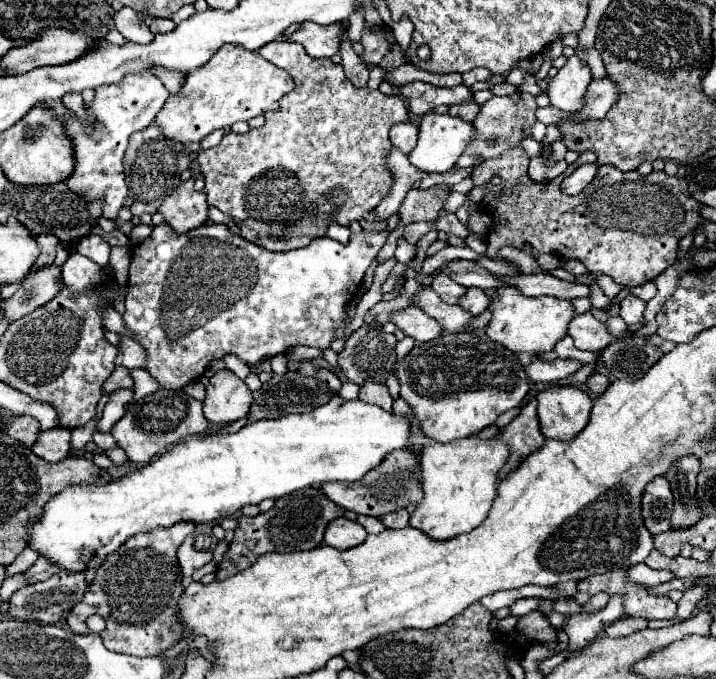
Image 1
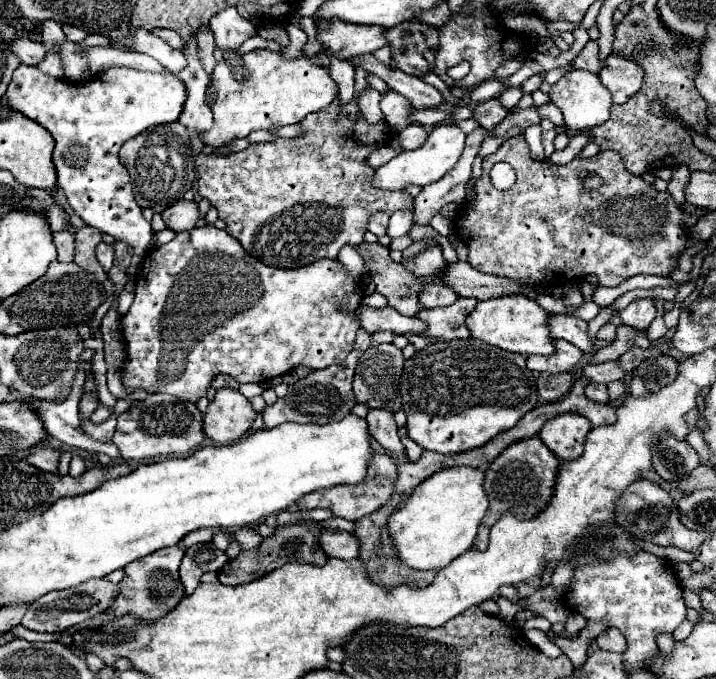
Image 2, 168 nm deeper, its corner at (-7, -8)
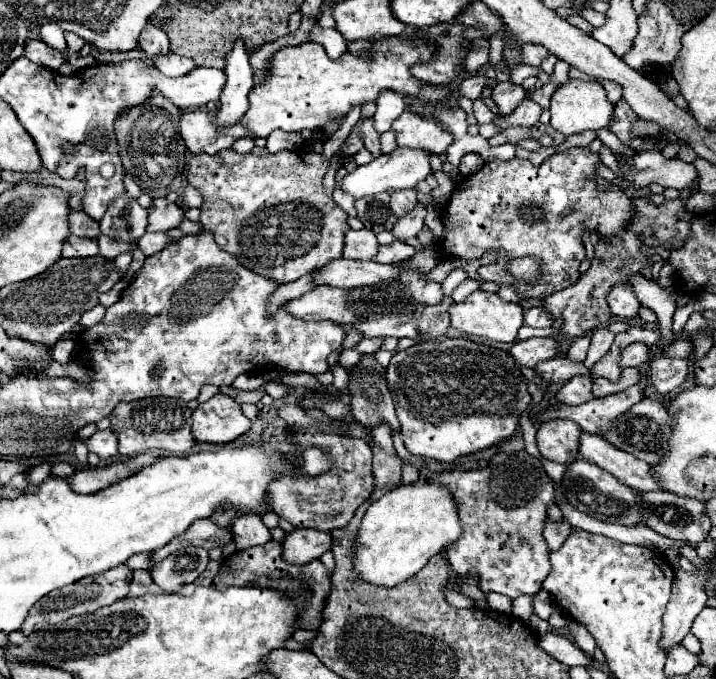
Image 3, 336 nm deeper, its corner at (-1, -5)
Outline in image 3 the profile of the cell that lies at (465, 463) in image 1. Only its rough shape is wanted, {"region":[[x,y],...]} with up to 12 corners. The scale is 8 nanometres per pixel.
{"region":[[418,482],[376,500],[354,568],[396,586],[462,536],[454,494]]}

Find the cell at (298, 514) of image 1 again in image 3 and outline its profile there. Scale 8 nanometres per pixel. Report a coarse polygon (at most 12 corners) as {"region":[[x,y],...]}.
{"region":[[282,544],[234,552],[214,578],[296,594],[300,628],[316,630],[330,594],[320,560],[286,562]]}

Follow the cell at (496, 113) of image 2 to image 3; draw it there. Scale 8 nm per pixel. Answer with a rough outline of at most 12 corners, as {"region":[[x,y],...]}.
{"region":[[512,82],[494,86],[490,98],[502,116],[522,102],[526,92]]}

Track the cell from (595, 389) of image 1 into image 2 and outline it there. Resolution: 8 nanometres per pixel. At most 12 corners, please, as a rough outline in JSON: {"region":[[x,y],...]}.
{"region":[[590,383],[586,397],[594,403],[610,401],[604,383]]}

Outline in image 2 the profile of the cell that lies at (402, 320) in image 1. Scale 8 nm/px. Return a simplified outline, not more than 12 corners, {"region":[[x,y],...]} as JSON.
{"region":[[360,303],[356,315],[368,333],[418,335],[424,323],[404,317],[390,305]]}

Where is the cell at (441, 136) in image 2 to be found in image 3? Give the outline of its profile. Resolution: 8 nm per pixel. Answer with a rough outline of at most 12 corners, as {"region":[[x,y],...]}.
{"region":[[396,148],[342,180],[354,198],[414,188],[430,152]]}

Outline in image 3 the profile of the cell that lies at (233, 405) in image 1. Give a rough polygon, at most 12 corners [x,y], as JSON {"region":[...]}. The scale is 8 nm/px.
{"region":[[216,394],[192,412],[198,442],[224,444],[250,430],[240,404]]}

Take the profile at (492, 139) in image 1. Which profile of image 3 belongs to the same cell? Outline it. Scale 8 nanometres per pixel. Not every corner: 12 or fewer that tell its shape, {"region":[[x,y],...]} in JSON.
{"region":[[418,202],[412,214],[394,224],[396,240],[416,236],[424,226],[426,206]]}

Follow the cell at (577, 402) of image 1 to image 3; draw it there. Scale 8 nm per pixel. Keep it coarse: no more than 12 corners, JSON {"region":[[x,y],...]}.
{"region":[[574,420],[540,424],[536,444],[544,458],[572,464],[582,428]]}

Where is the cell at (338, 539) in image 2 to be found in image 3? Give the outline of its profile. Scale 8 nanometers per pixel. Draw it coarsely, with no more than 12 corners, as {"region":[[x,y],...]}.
{"region":[[296,528],[282,542],[288,562],[332,550],[330,532]]}

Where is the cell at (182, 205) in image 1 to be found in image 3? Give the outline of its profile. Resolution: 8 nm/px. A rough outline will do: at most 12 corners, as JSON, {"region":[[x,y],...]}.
{"region":[[154,198],[148,232],[178,228],[184,210],[166,198]]}

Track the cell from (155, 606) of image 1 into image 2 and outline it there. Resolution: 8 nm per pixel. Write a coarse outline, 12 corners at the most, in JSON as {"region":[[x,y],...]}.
{"region":[[214,529],[186,535],[124,569],[112,619],[160,619],[180,603],[178,565]]}

